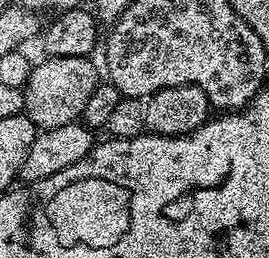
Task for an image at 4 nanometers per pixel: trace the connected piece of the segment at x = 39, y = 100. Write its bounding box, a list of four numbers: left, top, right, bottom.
[23,56,101,131]

